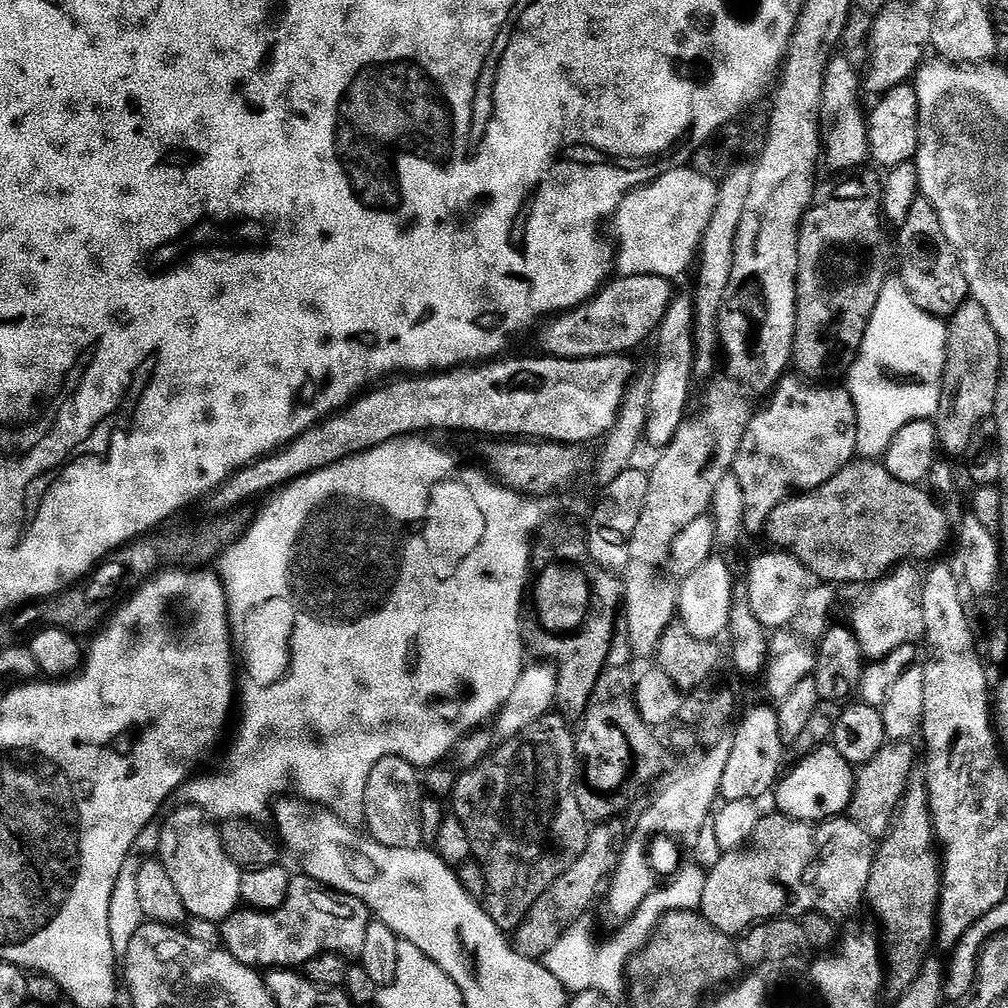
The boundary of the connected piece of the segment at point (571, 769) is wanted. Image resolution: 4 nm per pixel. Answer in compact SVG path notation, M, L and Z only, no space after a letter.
M559 714L538 718L534 726L493 748L474 770L457 775L450 812L470 834L472 855L486 870L482 903L505 934L515 933L530 906L586 850L590 824L578 806L577 787L573 729Z

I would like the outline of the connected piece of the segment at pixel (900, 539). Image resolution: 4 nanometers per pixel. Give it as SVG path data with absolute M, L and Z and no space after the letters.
M857 458L850 461L830 482L822 482L809 492L801 492L770 510L763 535L773 549L788 553L804 563L817 581L833 586L860 584L867 586L887 576L893 568L905 562L931 561L954 536L954 524L936 505L937 497L920 484L902 482L890 474L882 462Z

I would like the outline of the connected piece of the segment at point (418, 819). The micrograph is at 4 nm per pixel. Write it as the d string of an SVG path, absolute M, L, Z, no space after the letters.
M387 756L370 770L364 799L364 824L371 839L387 848L419 848L424 844L422 834L422 776L416 765L397 756Z

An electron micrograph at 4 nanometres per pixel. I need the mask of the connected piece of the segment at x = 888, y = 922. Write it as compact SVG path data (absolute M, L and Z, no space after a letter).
M913 778L908 783L906 794L900 800L900 806L896 810L896 815L887 829L886 835L883 837L884 841L879 841L876 849L876 861L870 870L870 882L868 883L868 894L866 897L867 907L872 907L872 912L876 915L876 920L880 923L880 928L884 931L882 935L882 956L886 961L886 996L892 1002L900 1001L904 994L906 994L910 986L914 986L914 978L918 978L921 969L924 968L924 961L929 959L930 953L928 952L938 940L938 917L940 914L940 892L944 888L944 877L942 875L942 856L938 851L938 841L936 839L936 827L932 824L932 807L928 801L928 786L923 779Z

